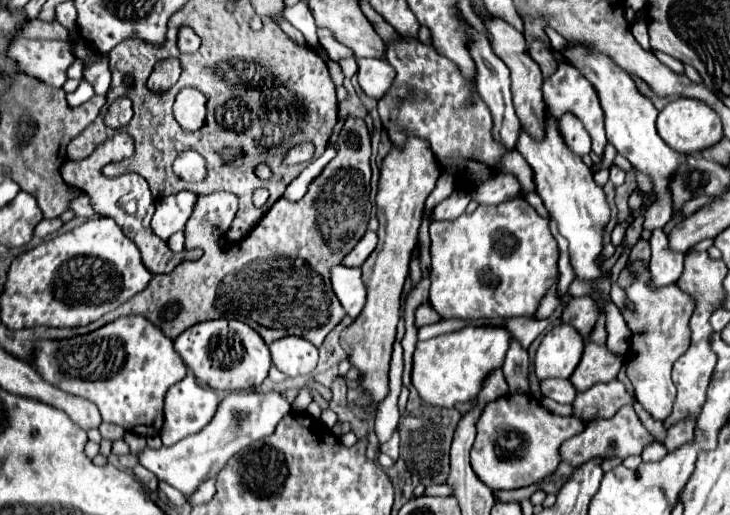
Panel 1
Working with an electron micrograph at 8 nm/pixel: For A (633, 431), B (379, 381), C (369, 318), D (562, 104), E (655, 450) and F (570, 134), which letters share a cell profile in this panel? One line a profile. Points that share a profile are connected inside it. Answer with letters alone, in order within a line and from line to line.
A
B C
D
E
F

